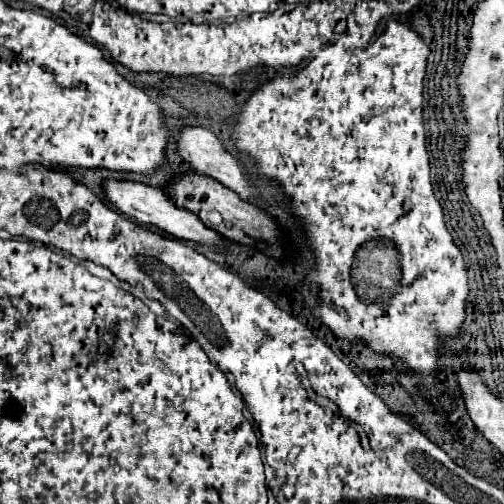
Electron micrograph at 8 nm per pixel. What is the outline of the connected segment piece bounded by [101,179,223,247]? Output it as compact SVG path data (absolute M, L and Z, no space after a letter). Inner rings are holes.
M105 179L103 181L103 193L105 193L105 199L123 215L139 221L139 223L145 223L145 225L155 225L163 231L167 231L169 235L173 237L179 237L179 239L187 239L187 241L201 241L201 243L207 243L207 245L215 245L215 247L223 247L223 239L219 233L207 229L199 217L195 217L193 213L185 211L185 209L177 209L173 199L167 197L161 189L157 187L151 187L151 185L145 185L145 183L139 183L139 181L117 181L117 179Z

